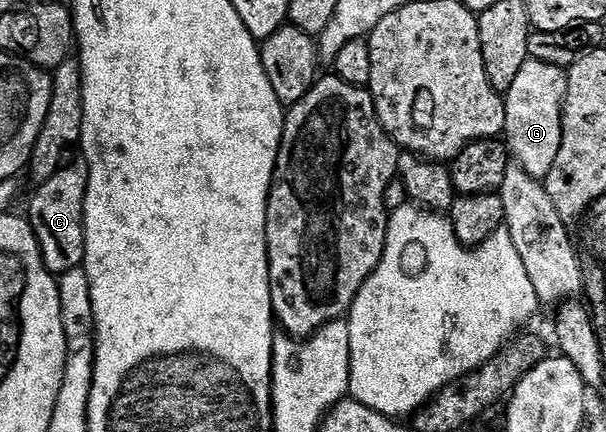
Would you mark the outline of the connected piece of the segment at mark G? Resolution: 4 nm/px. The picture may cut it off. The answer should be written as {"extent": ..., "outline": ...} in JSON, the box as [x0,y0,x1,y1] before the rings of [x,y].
{"extent":[503,58,568,180],"outline":[[[529,58],[515,77],[509,91],[503,94],[505,99],[505,133],[507,149],[517,162],[537,180],[543,180],[551,172],[559,156],[563,124],[561,110],[565,107],[568,73],[555,64],[540,62]]]}

